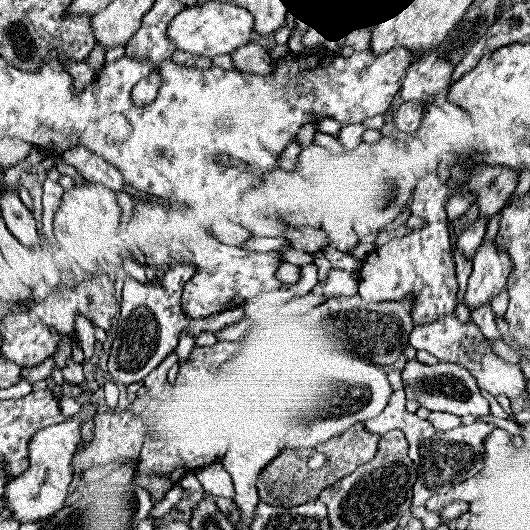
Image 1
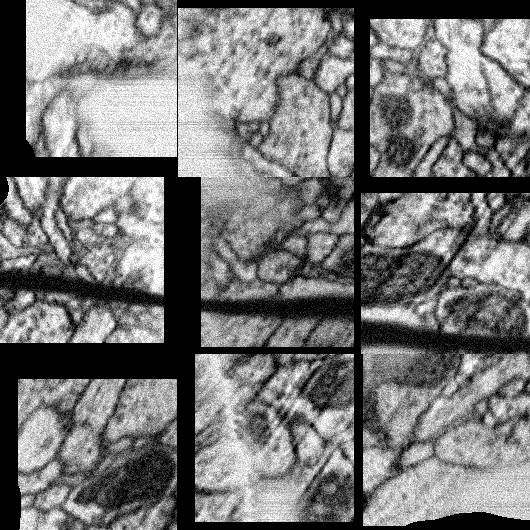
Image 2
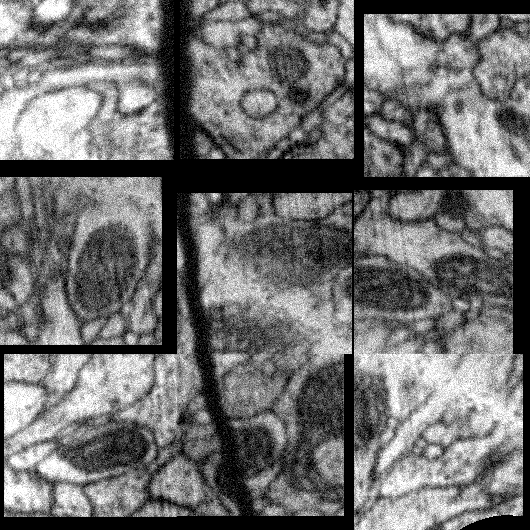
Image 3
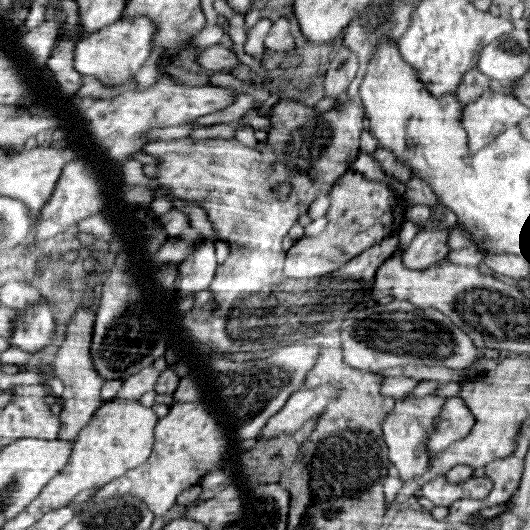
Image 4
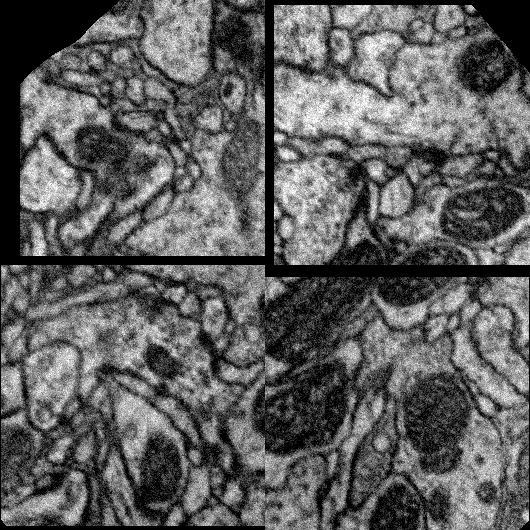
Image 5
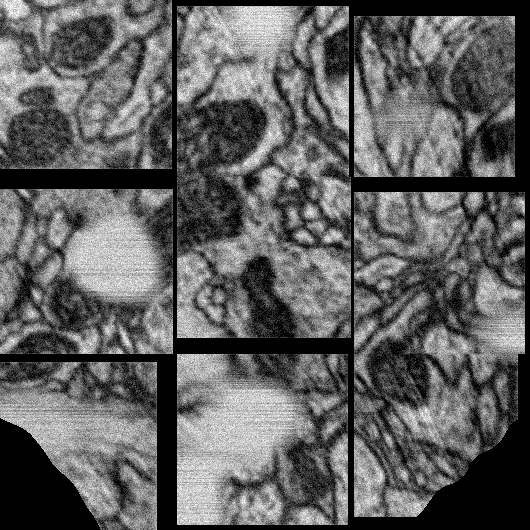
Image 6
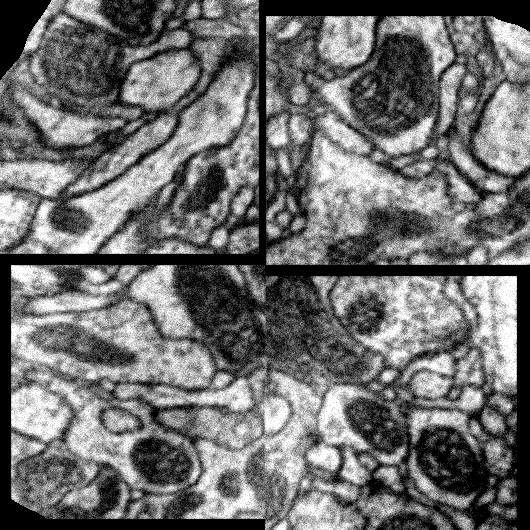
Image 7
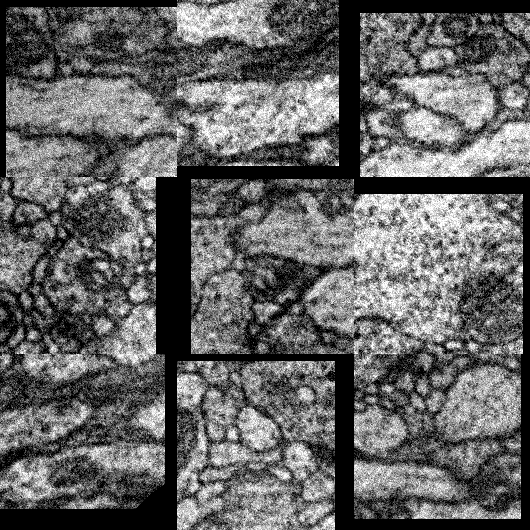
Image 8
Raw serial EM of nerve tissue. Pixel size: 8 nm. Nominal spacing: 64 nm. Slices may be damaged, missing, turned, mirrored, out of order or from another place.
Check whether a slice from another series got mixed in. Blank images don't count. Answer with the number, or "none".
8

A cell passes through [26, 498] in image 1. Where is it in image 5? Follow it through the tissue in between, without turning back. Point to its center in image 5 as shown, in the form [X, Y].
[122, 491]

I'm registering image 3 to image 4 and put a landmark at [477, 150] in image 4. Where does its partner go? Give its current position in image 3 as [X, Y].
[493, 99]

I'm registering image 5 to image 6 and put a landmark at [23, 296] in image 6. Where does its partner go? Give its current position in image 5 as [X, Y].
[478, 281]

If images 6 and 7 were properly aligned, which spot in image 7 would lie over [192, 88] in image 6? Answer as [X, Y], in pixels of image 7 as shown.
[191, 355]

